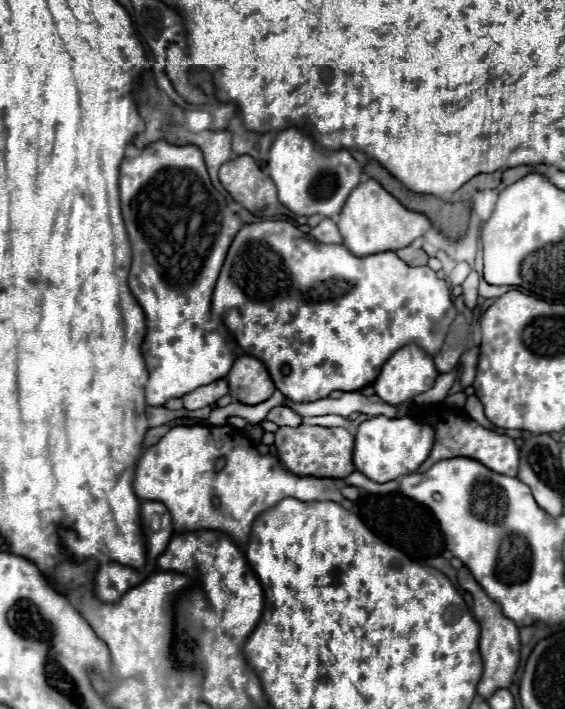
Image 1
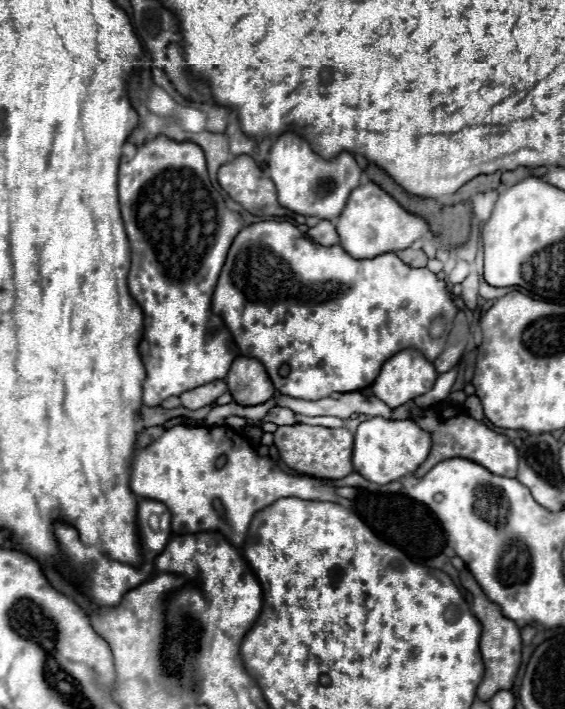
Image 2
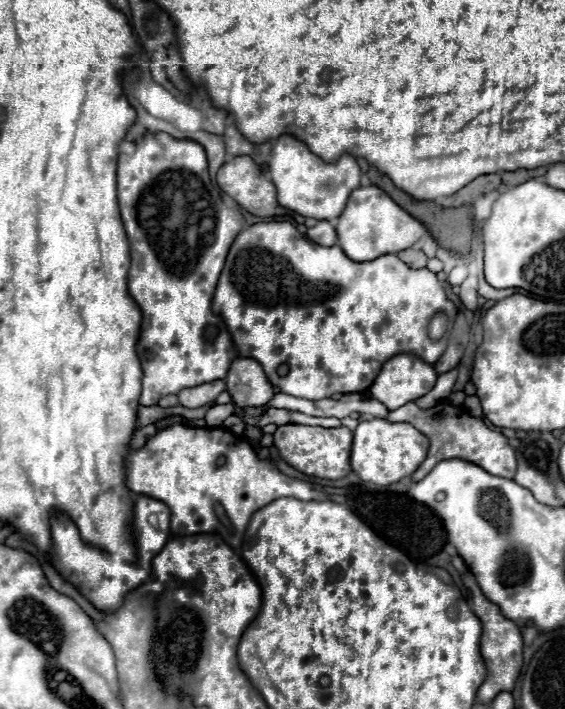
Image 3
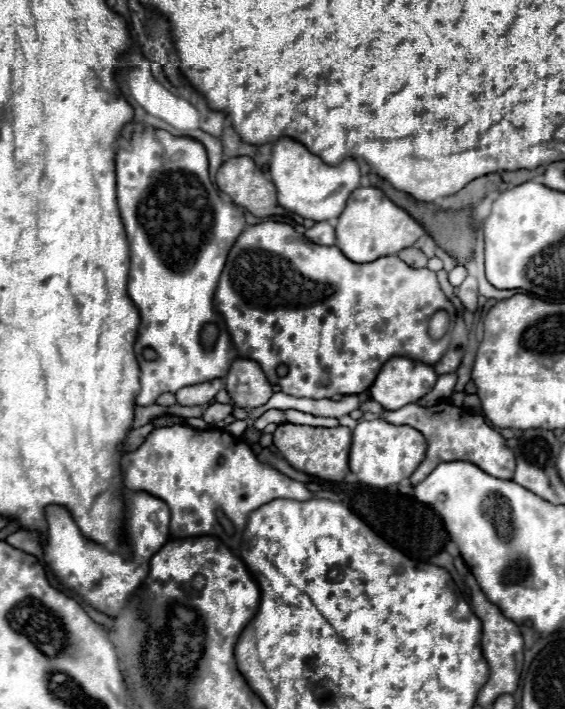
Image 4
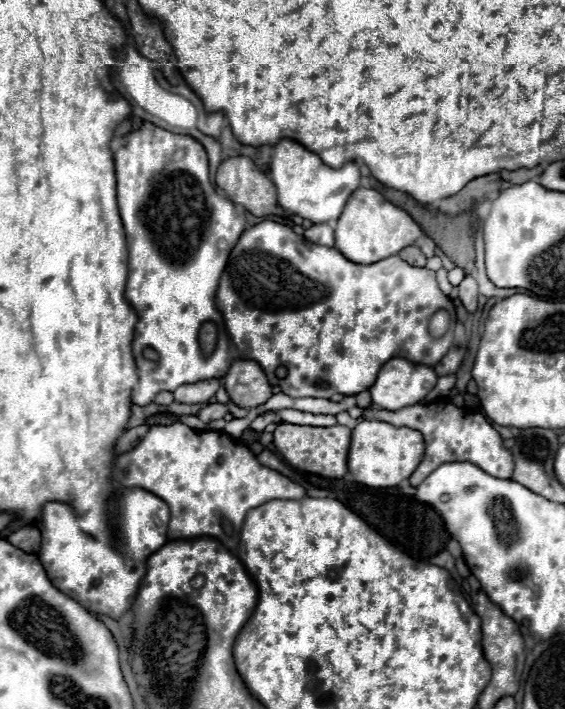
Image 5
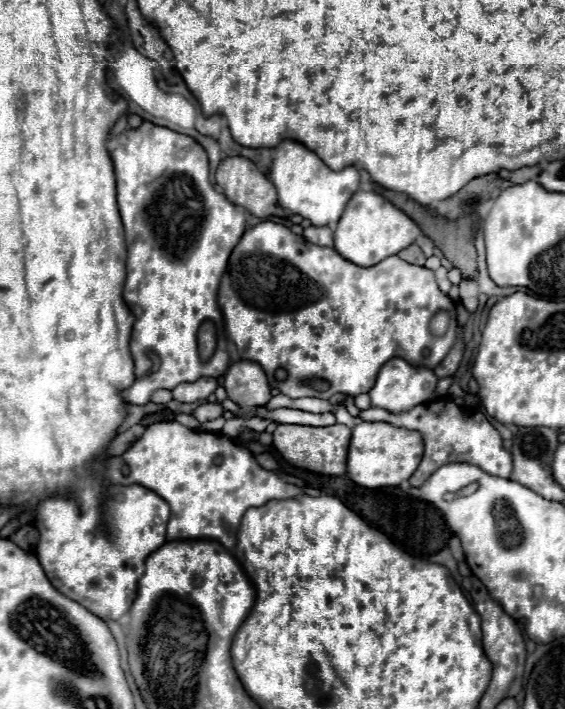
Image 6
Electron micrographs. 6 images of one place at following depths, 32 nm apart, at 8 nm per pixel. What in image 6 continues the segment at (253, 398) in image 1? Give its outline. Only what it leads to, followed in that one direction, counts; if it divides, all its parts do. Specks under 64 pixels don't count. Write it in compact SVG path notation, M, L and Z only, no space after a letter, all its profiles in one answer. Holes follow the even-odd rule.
M238 362L226 372L224 388L228 398L240 408L264 406L272 398L272 390L266 382L266 374L254 362Z

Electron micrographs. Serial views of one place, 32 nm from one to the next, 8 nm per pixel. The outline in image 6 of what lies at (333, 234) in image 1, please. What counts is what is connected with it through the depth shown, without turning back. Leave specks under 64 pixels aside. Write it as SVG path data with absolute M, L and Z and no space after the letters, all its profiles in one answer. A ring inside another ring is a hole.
M310 226L304 230L304 238L316 246L332 246L332 228L330 226Z

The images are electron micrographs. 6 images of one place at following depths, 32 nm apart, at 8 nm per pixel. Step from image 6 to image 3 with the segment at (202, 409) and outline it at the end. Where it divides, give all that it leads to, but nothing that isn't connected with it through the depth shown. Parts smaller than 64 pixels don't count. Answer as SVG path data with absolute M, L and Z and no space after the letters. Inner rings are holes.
M214 404L214 406L206 412L204 420L206 420L208 426L220 426L220 424L222 424L228 416L232 416L236 410L240 410L240 408L234 406L234 404Z

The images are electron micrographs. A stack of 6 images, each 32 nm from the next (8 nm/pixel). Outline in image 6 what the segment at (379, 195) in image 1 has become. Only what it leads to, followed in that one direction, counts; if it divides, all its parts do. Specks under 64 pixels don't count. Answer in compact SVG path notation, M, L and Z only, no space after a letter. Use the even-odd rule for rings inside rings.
M358 190L350 204L346 206L340 222L334 230L334 250L348 262L356 266L374 266L384 258L396 256L400 250L414 244L420 228L398 208L386 202L376 192L362 192Z

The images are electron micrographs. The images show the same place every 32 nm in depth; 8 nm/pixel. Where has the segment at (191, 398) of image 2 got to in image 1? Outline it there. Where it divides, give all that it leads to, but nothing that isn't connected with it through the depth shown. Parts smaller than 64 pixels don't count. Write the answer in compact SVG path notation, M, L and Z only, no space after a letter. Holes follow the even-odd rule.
M216 380L212 384L206 384L206 386L200 386L188 394L182 396L182 402L184 402L184 408L186 410L200 410L204 406L210 406L214 404L218 398L222 398L224 394L228 394L228 384L226 380Z

